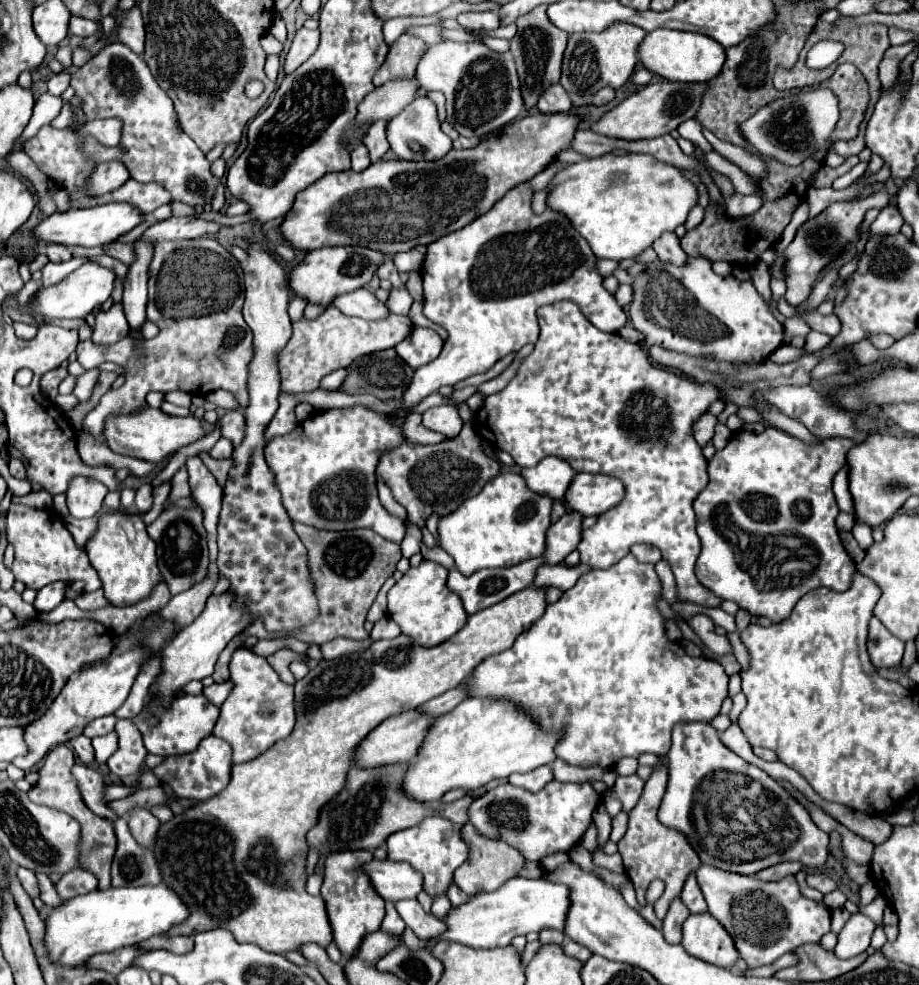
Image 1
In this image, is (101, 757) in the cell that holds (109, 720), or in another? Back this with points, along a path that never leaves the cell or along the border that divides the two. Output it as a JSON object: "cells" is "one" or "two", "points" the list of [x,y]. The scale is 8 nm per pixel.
{"cells":"two","points":[[91,740],[94,737],[107,735],[108,733],[111,733],[115,730]]}

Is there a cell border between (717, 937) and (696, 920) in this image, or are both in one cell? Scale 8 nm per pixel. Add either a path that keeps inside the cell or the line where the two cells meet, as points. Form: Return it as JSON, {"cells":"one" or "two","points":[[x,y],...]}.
{"cells":"one","points":[[703,922]]}

